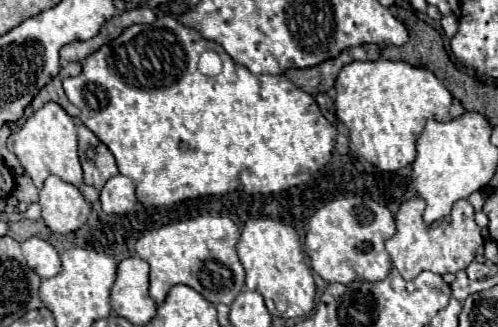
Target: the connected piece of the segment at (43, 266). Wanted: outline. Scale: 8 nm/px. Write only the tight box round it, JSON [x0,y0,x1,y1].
[21,238,61,278]

